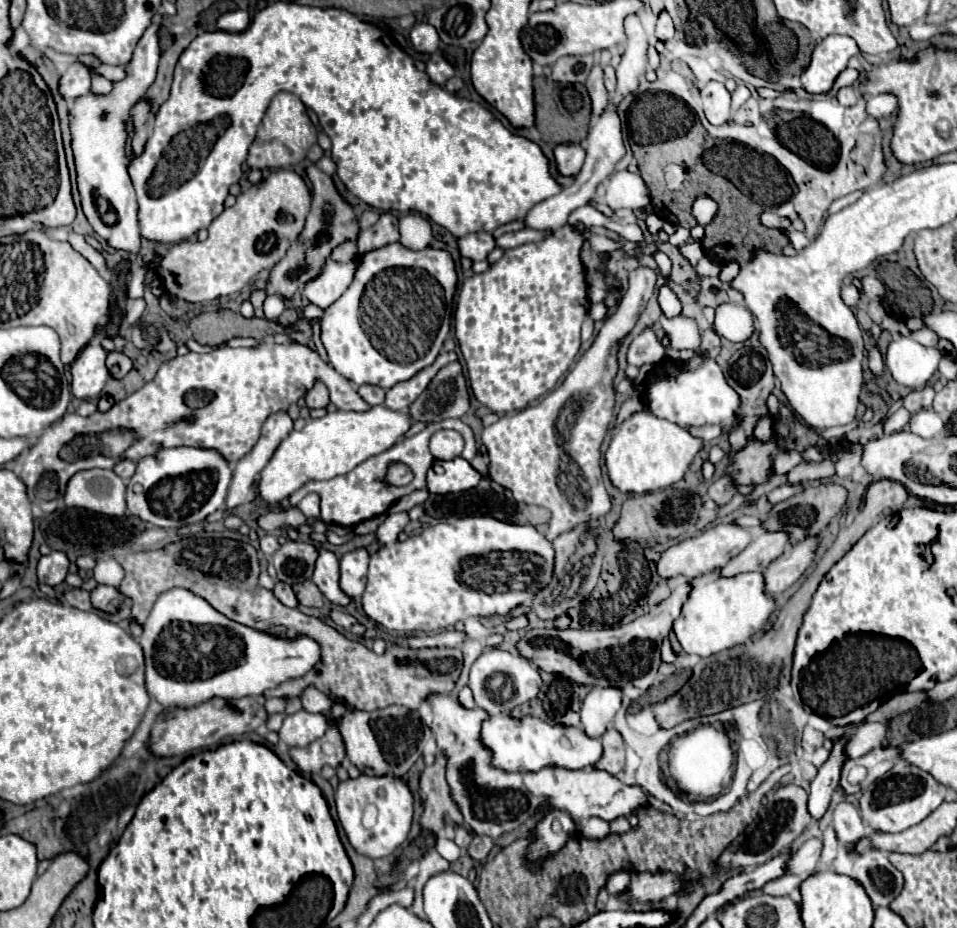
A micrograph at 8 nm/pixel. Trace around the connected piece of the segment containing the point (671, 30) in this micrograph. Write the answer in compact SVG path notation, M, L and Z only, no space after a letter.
M662 11L657 18L656 26L655 26L655 37L659 39L659 41L666 42L670 40L675 35L675 27L673 21L671 21L671 17L667 15L666 11Z

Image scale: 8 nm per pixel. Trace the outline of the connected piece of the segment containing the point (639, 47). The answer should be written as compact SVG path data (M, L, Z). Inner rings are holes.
M629 15L625 23L627 31L627 45L617 65L617 91L611 99L611 105L617 105L625 93L637 89L637 77L645 71L645 57L647 57L647 35L643 29L643 21L639 15Z

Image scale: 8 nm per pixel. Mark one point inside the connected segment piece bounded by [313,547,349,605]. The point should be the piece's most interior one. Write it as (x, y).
(326, 575)

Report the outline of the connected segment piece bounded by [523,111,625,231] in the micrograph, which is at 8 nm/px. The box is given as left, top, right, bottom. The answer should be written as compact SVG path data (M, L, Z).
M605 111L599 119L595 119L595 123L591 123L589 135L587 135L583 147L587 151L587 159L585 159L583 169L575 177L575 183L571 187L565 187L559 195L553 195L551 199L545 199L543 203L537 203L525 215L525 219L523 219L525 221L525 227L537 229L537 231L555 229L555 227L567 223L567 217L569 217L571 211L575 211L581 205L587 205L593 199L597 185L601 181L605 181L613 173L615 163L625 155L625 147L623 147L623 139L621 139L621 125L619 125L619 117L617 117L615 111Z

